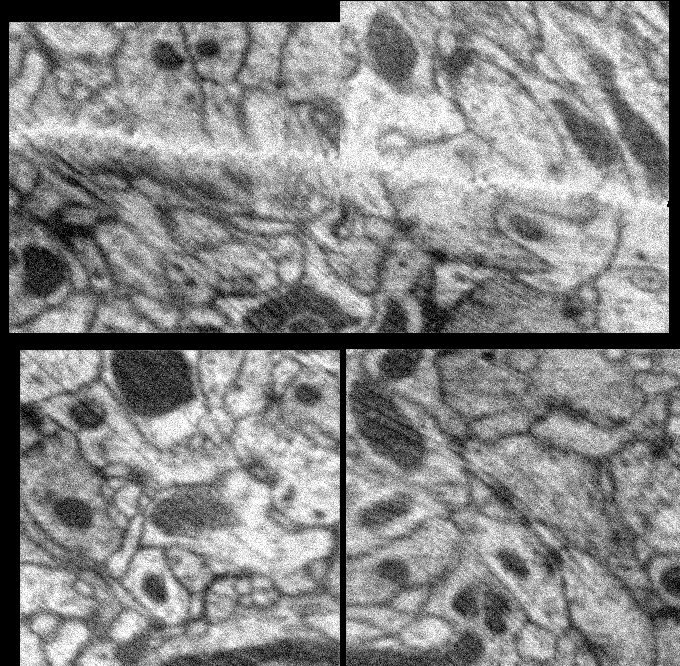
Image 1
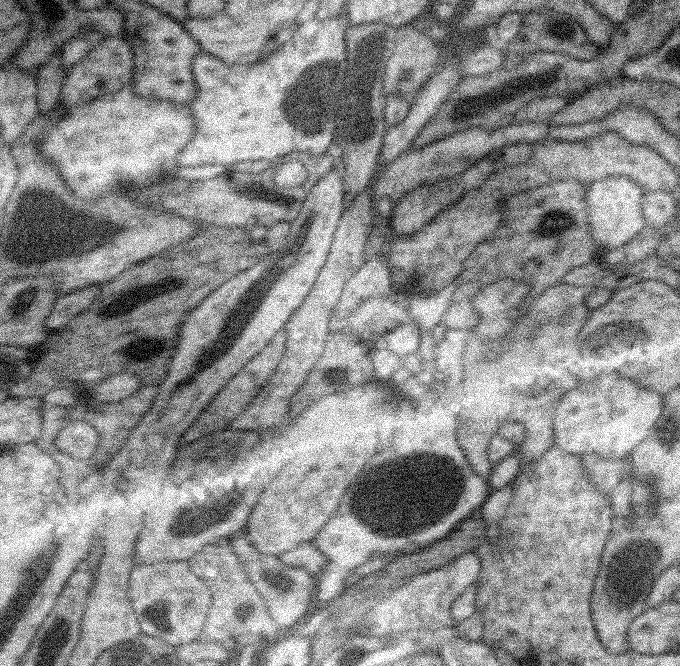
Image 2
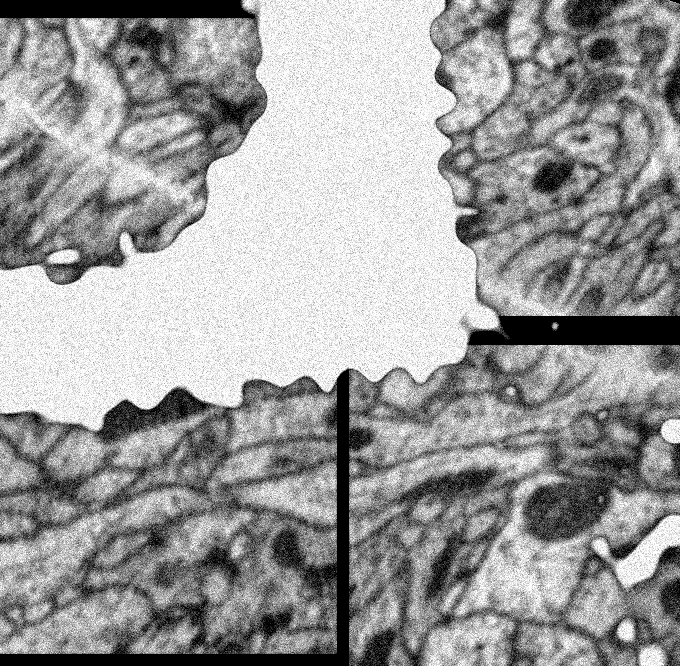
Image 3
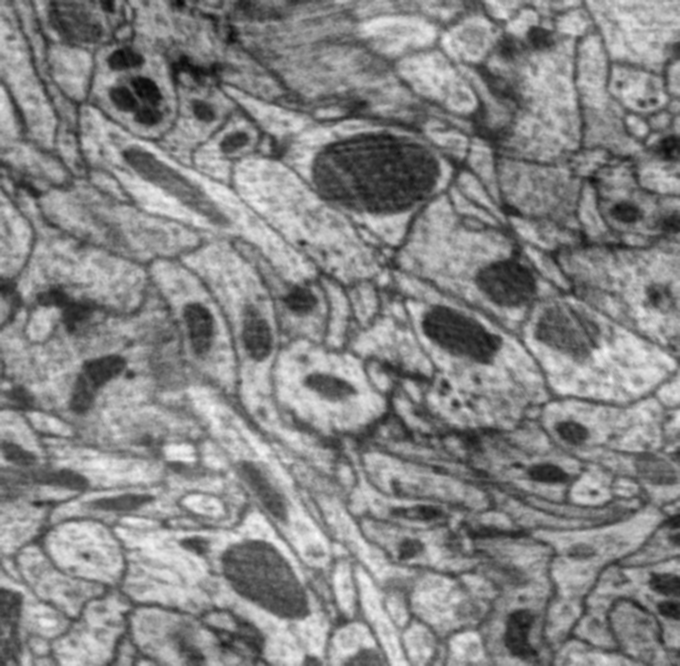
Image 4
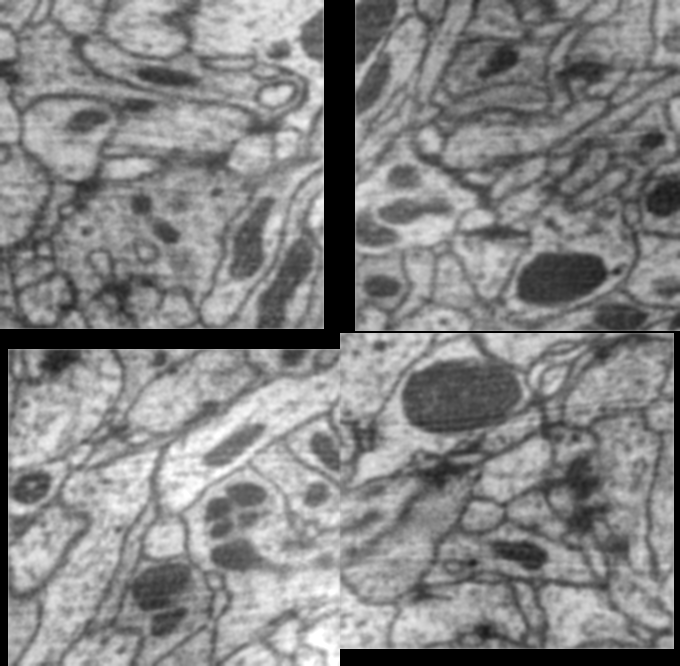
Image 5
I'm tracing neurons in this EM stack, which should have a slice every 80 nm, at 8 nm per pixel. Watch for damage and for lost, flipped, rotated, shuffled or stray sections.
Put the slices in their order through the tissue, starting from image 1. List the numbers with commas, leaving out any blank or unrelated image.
1, 5, 4, 3, 2

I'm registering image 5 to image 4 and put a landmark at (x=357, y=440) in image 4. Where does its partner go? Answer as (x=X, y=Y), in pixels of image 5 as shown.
(x=440, y=164)

